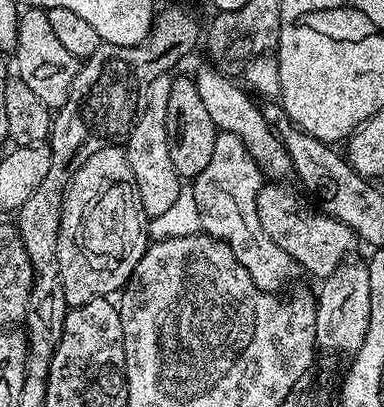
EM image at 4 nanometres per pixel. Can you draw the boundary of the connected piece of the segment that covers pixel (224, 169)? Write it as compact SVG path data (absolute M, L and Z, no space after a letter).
M219 132L213 142L213 154L205 165L205 170L201 170L201 174L194 177L193 187L197 198L197 210L201 214L202 231L225 242L229 250L233 250L237 262L241 262L241 266L249 270L249 276L262 292L275 294L280 291L278 288L286 286L287 280L300 275L301 269L293 262L293 258L289 258L289 254L285 254L285 250L281 250L281 246L273 242L273 238L269 238L269 234L265 234L265 230L261 230L261 222L257 222L257 194L262 190L264 183L263 171L260 170L253 154L249 154L241 137L232 132Z

